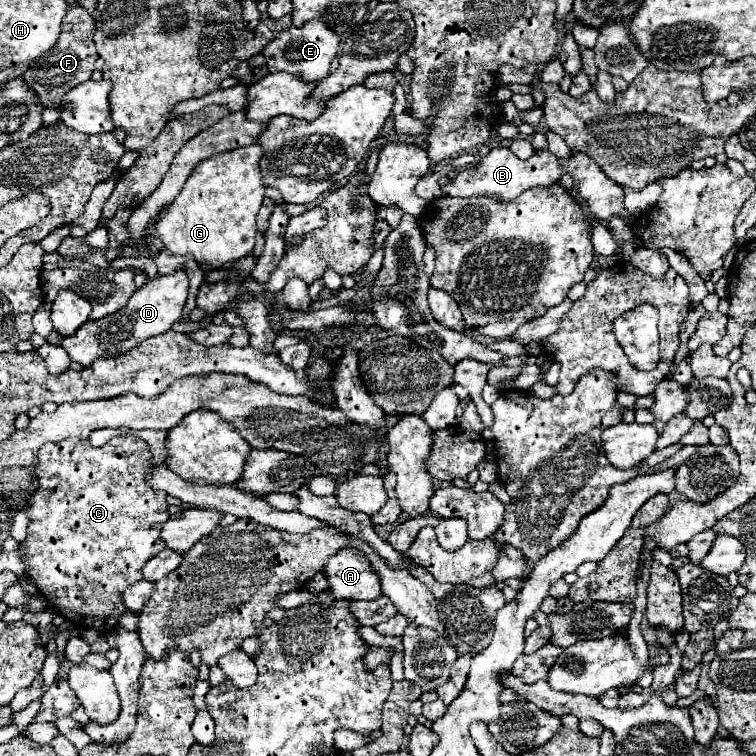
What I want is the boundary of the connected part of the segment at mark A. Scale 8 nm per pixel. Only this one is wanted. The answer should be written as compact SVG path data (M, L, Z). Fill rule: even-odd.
M344 548L324 566L336 600L378 600L382 586L368 558L356 548Z

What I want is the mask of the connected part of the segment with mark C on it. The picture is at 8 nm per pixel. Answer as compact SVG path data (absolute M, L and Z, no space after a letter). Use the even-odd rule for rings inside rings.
M116 436L112 438L110 444L102 446L102 448L92 448L88 444L88 440L64 440L64 442L58 442L58 444L46 444L42 450L38 450L38 464L36 464L36 480L38 480L38 488L36 492L28 498L28 504L30 504L30 512L28 512L28 518L30 518L30 524L28 524L28 536L26 540L20 544L22 550L26 552L26 576L38 586L40 594L50 602L52 608L60 610L58 614L62 614L66 620L70 620L76 628L92 628L96 630L98 634L108 634L110 630L114 630L122 618L122 614L126 612L126 606L122 602L122 594L128 586L136 584L138 580L144 578L142 574L142 568L144 564L154 558L162 548L164 548L164 542L160 540L160 534L162 534L162 526L164 522L170 518L168 514L168 494L164 490L154 490L150 484L148 484L148 476L152 476L152 468L154 468L154 462L152 462L152 452L148 448L148 444L136 436Z

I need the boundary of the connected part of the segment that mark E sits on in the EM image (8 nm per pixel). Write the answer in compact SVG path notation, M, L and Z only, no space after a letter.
M312 20L300 28L292 26L280 34L276 34L276 38L270 42L270 46L266 46L266 50L262 50L262 54L266 56L266 66L272 74L288 72L288 74L300 76L306 84L316 84L330 72L330 62L338 54L338 48L340 48L340 36L336 36L336 32L328 30L328 26L324 26L324 22Z

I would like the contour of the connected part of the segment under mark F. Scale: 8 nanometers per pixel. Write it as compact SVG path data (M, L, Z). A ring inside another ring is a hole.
M82 6L68 8L64 22L62 22L62 34L60 34L56 46L50 48L48 52L44 52L40 58L36 58L24 72L22 78L38 94L40 102L46 108L48 106L58 108L62 102L62 96L66 92L70 92L78 84L84 84L90 80L90 74L94 72L94 62L98 58L96 46L92 42L92 34L94 34L94 18L88 14L88 10L84 10Z

